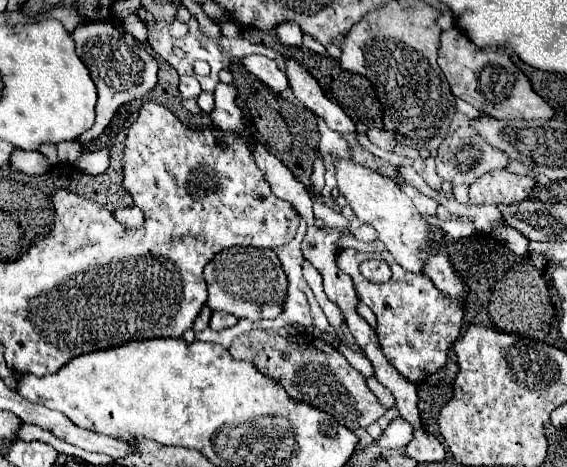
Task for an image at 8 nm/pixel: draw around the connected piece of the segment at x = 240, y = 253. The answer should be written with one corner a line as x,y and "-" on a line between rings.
227,248
205,266
205,282
209,290
207,306
223,310
237,318
261,320
277,318
287,292
287,278
273,250
267,248

